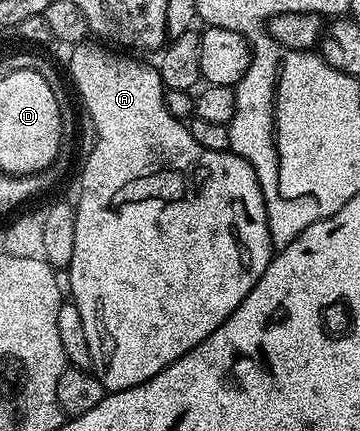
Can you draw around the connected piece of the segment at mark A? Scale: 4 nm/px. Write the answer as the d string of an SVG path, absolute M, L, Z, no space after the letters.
M84 41L84 42L81 42L81 43L77 43L77 44L74 44L74 46L72 46L72 47L71 47L71 48L70 48L70 51L71 51L71 79L72 79L72 80L71 80L71 79L70 79L70 82L71 82L71 83L72 83L72 84L73 84L73 87L74 87L74 83L73 83L73 82L75 82L75 87L76 87L76 89L77 89L77 90L79 90L79 95L80 95L80 97L81 97L81 98L83 98L83 107L84 107L84 109L85 109L85 110L87 110L87 115L88 115L88 117L89 117L89 118L91 118L91 123L92 123L92 125L93 125L93 126L95 126L95 144L93 144L93 145L92 145L92 147L91 147L91 152L89 152L89 153L88 153L88 155L87 155L87 160L85 160L85 161L84 161L84 163L83 163L83 176L81 176L81 177L80 177L80 179L79 179L79 183L80 183L80 187L79 187L79 203L78 203L78 202L76 202L76 203L75 203L75 204L74 204L74 208L75 208L75 236L74 236L74 237L73 237L73 257L72 257L72 258L71 258L71 266L70 266L70 268L69 268L69 274L71 274L71 295L70 295L70 291L69 291L69 299L70 299L70 302L72 302L72 303L75 303L75 304L76 304L76 305L77 305L77 309L78 309L78 311L79 311L79 312L81 312L81 321L82 321L82 322L83 322L83 323L84 323L84 324L85 324L85 337L86 337L86 338L87 338L87 339L88 339L88 340L89 340L89 353L90 353L90 354L91 354L91 366L92 366L92 368L93 368L93 374L95 374L95 376L97 376L97 377L98 377L98 379L99 379L99 380L100 380L100 381L101 381L101 385L102 385L102 386L103 386L103 389L104 389L104 392L107 392L107 393L110 393L110 392L112 392L112 391L124 391L124 390L125 390L125 389L133 389L133 388L134 388L134 387L136 387L136 386L137 386L137 385L141 385L141 384L142 384L142 383L144 383L144 382L145 382L145 381L149 381L149 377L157 377L157 373L161 373L161 369L165 369L165 368L166 368L166 367L168 367L168 366L169 366L169 365L173 365L173 361L177 361L177 360L178 360L178 359L179 359L179 358L180 358L180 357L182 357L182 355L184 355L184 354L185 354L185 353L189 353L189 349L193 349L193 348L194 348L194 347L196 347L196 346L197 346L197 345L201 345L201 341L205 341L205 337L209 337L209 333L213 333L213 329L217 329L217 328L218 328L218 327L220 327L220 326L221 326L221 324L223 324L223 322L225 322L225 320L227 320L227 318L229 318L229 317L230 317L230 316L231 316L231 314L232 314L232 313L233 313L233 309L237 309L237 305L241 305L241 301L245 301L245 297L246 297L246 296L247 296L247 294L248 294L248 293L249 293L249 289L253 289L253 285L257 285L257 281L258 281L258 280L259 280L259 278L260 278L260 277L261 277L261 273L265 273L265 269L266 269L266 268L267 268L267 266L268 266L268 265L269 265L269 261L270 261L270 260L271 260L271 256L272 256L272 254L273 254L273 244L272 244L272 241L271 241L271 234L270 234L270 233L269 233L269 221L268 221L268 220L267 220L267 210L266 210L266 209L265 209L265 197L264 197L264 196L263 196L263 194L262 194L262 193L261 193L261 185L260 185L260 184L259 184L259 182L258 182L258 181L257 181L257 173L253 173L253 169L252 169L252 168L251 168L251 166L250 166L250 165L249 165L249 161L245 161L245 160L244 160L244 159L242 159L242 157L241 157L241 156L240 156L240 155L237 155L237 154L235 154L235 152L234 152L234 151L232 151L232 150L230 150L230 149L228 149L228 150L226 150L226 151L214 151L214 150L213 150L213 149L205 149L205 148L204 148L204 147L203 147L203 146L202 146L202 145L197 145L197 141L193 141L193 133L192 133L192 132L191 132L191 128L190 128L190 126L188 126L188 124L187 124L187 123L186 123L186 122L184 122L184 120L181 120L181 119L174 119L174 118L173 118L173 116L172 116L172 115L171 115L171 114L170 114L170 113L169 113L169 109L168 109L168 108L167 108L167 106L166 106L166 105L165 105L165 97L164 97L164 96L163 96L163 93L164 93L164 90L165 90L165 88L164 88L164 86L163 86L163 82L162 82L162 81L161 81L161 77L160 77L160 76L159 76L159 69L158 69L158 66L155 66L155 65L152 65L152 64L151 64L151 67L150 67L150 65L149 65L149 64L147 64L147 63L138 63L138 61L137 61L137 60L135 60L135 59L130 59L130 57L131 57L131 58L135 58L135 57L132 57L132 56L131 56L131 55L130 55L130 54L127 54L127 53L116 53L116 52L115 52L115 51L114 51L114 50L111 50L111 49L108 49L108 48L107 48L107 47L106 47L106 46L103 46L103 45L100 45L100 44L99 44L99 43L98 43L98 42L95 42L95 43L96 43L96 44L95 44L95 43L91 43L91 42L95 42L95 41Z

